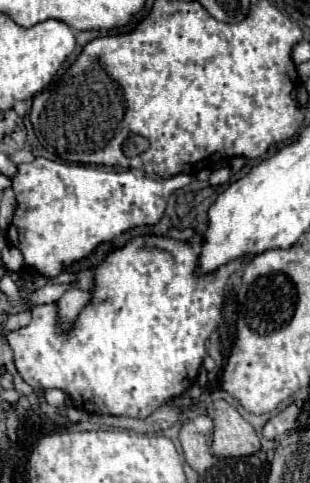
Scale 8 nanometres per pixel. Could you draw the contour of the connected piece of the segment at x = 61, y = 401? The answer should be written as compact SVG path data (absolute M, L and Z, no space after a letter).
M47 389L47 391L45 391L45 401L47 401L51 407L61 407L61 405L65 405L65 399L67 399L67 395L65 395L63 391L59 391L59 389Z

